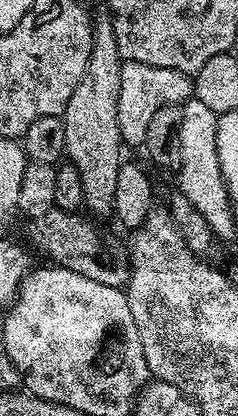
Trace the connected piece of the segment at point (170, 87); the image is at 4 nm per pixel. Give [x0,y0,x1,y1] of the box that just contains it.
[118,62,194,147]

